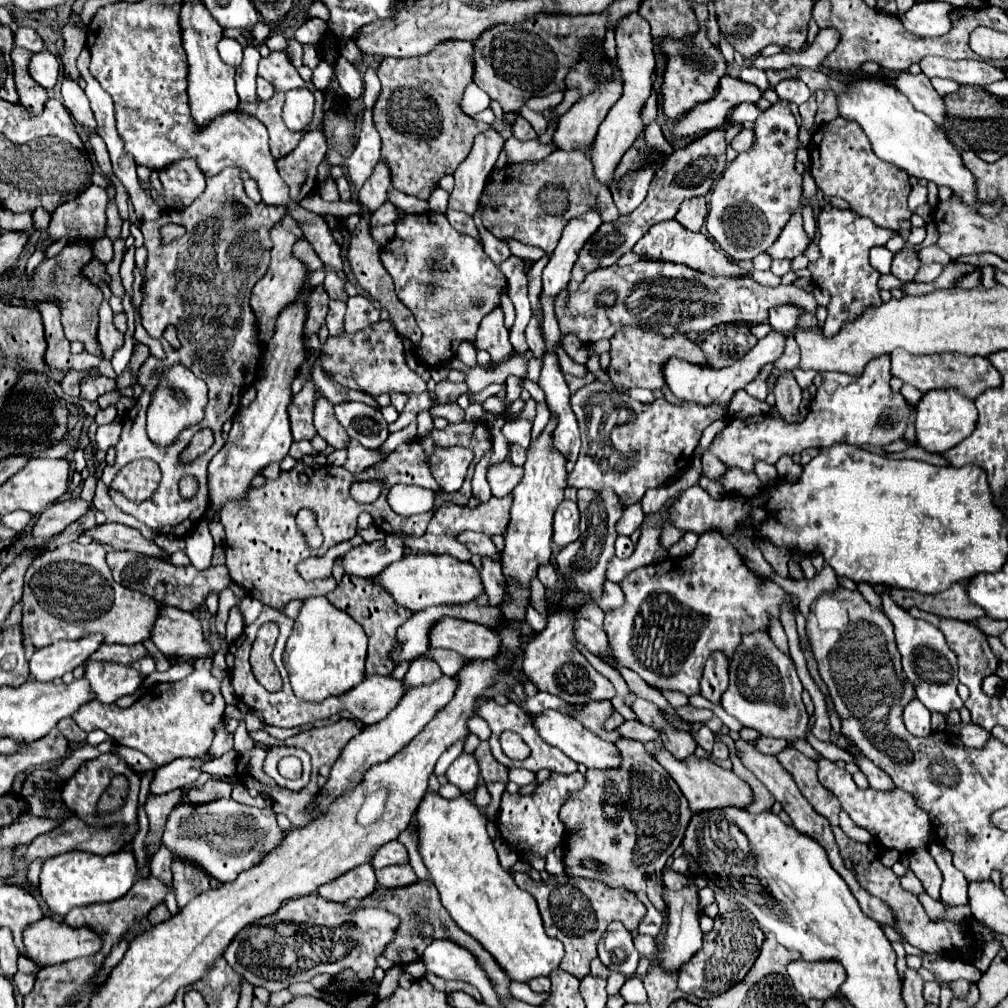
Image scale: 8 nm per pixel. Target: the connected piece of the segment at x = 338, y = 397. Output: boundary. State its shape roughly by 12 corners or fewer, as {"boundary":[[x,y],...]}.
{"boundary":[[319,362],[313,382],[333,404],[359,400],[381,410],[373,396],[349,390],[325,376]]}

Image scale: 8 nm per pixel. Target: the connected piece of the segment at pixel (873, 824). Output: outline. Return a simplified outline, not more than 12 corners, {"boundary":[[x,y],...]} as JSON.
{"boundary":[[821,758],[819,780],[885,848],[929,846],[931,820],[911,794],[857,788]]}

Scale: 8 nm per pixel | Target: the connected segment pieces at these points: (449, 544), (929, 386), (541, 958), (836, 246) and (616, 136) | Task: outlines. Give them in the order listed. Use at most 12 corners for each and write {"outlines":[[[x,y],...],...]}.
{"outlines":[[[513,494],[477,508],[443,504],[421,538],[415,552],[471,560],[459,532],[505,534]],[[891,352],[891,374],[923,394],[967,398],[1001,384],[983,356]],[[427,792],[419,854],[443,906],[511,980],[559,968],[487,818]],[[823,206],[821,256],[809,264],[829,290],[825,336],[881,304],[869,250],[897,232]],[[637,12],[617,22],[623,94],[589,150],[609,184],[643,132],[655,70],[651,28]]]}

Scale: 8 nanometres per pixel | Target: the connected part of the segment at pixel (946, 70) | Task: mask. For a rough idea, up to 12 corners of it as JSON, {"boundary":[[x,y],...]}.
{"boundary":[[925,56],[927,78],[985,86],[1003,80],[1003,68],[977,60]]}

